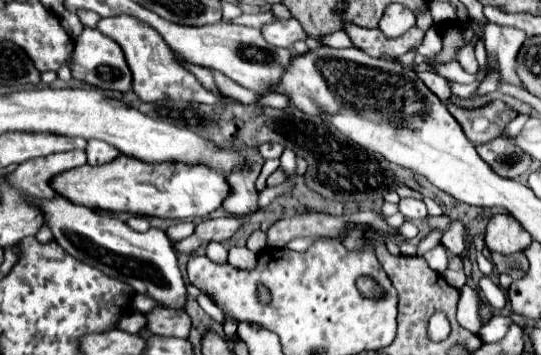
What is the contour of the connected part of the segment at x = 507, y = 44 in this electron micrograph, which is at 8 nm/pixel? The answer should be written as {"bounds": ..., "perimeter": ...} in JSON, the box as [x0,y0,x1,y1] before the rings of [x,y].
{"bounds":[485,22,525,86],"perimeter":[[[485,22],[485,48],[487,58],[497,60],[501,64],[501,82],[523,86],[521,80],[515,76],[515,62],[517,52],[521,44],[525,42],[525,32],[511,28],[511,26],[499,26],[495,22]]]}

